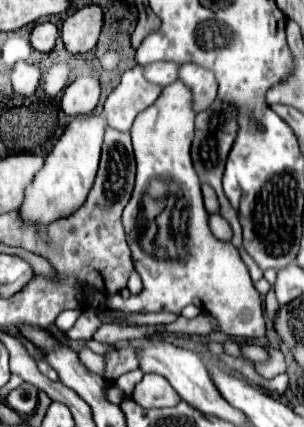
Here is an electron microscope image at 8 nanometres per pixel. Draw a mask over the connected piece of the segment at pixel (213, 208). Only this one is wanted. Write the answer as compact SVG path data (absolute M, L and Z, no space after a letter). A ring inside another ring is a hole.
M202 186L202 194L204 194L204 206L210 214L218 214L220 212L220 204L218 204L218 198L216 198L216 192L210 188L210 186Z

